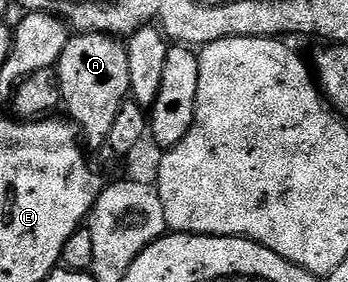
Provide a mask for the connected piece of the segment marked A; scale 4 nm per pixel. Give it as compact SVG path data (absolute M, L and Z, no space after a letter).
M77 33L70 36L67 47L63 47L63 55L57 60L55 68L61 84L64 112L70 113L68 116L72 124L80 130L84 140L85 137L89 140L88 148L93 148L93 151L100 150L102 143L107 139L107 131L111 131L111 123L115 123L115 115L119 115L119 107L130 96L131 75L127 72L126 46L108 33Z

